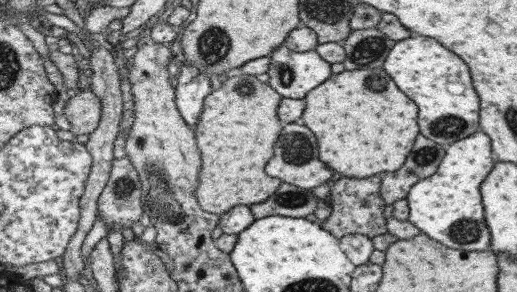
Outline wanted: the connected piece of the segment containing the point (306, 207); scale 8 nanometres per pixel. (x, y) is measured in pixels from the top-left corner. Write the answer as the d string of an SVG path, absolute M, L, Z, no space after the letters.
M285 183L274 191L272 196L258 204L249 206L251 215L257 218L264 216L290 216L302 218L316 208L316 197L308 191Z

